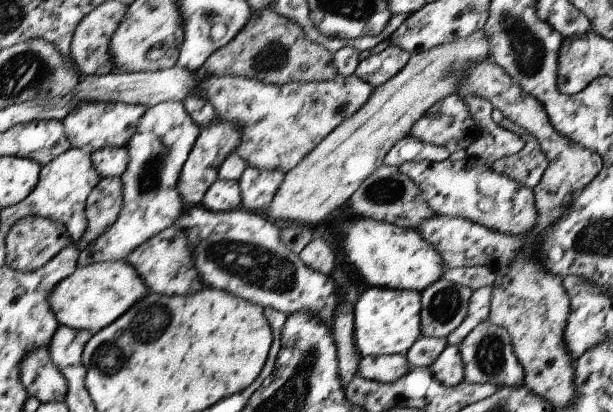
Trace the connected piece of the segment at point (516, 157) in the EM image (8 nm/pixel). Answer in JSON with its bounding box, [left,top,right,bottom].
[491,109,549,189]

